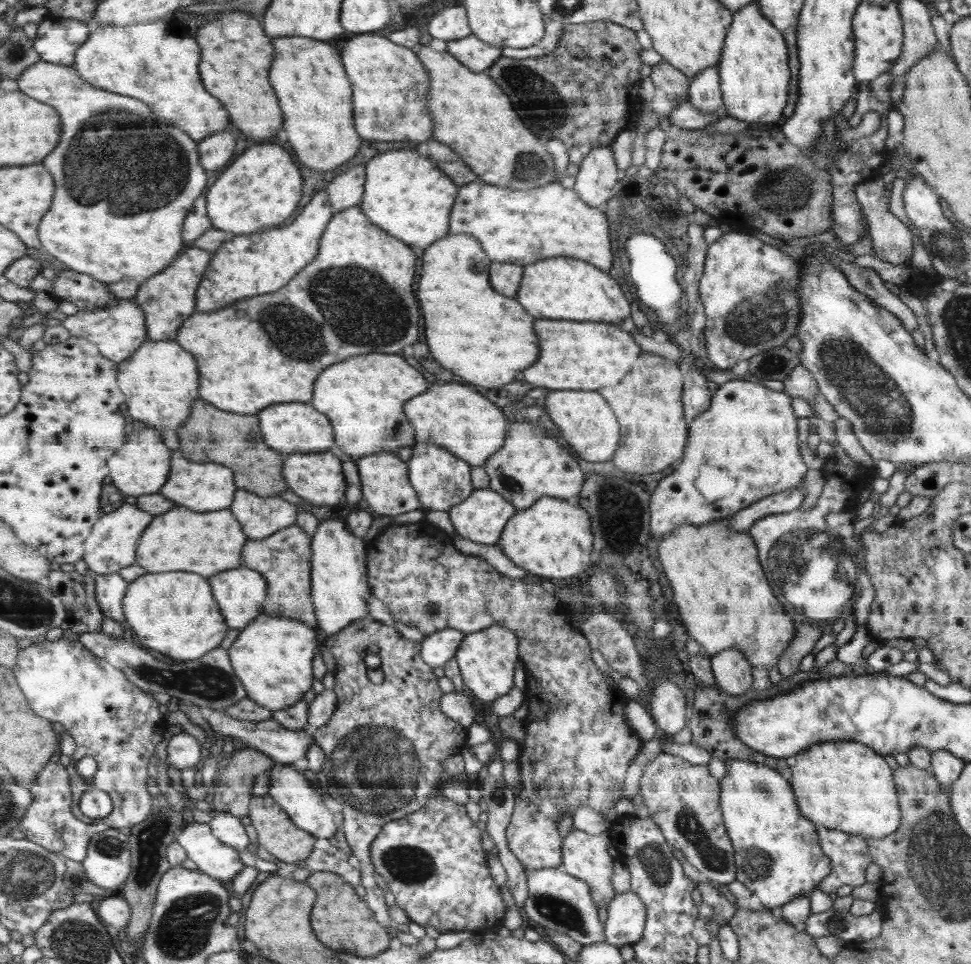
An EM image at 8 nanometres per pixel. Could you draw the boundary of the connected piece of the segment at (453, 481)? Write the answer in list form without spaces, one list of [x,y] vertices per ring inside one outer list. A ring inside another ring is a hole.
[[[422,442],[415,444],[412,458],[408,460],[411,466],[411,484],[419,492],[421,510],[416,512],[404,513],[404,516],[392,517],[392,523],[412,524],[425,520],[425,512],[428,511],[447,511],[463,503],[470,495],[475,492],[474,484],[471,480],[471,466],[466,460],[456,457],[454,453],[441,448],[436,444]]]

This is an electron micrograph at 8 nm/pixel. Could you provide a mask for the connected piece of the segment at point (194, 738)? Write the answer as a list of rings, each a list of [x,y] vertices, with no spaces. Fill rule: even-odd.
[[[182,730],[169,742],[168,762],[180,771],[196,766],[204,756],[200,745],[202,741],[201,735],[193,735]]]

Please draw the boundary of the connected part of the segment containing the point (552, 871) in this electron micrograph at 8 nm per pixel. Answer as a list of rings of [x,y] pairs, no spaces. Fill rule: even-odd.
[[[562,868],[534,869],[526,872],[526,880],[528,894],[523,907],[530,920],[536,921],[544,930],[566,934],[584,946],[605,942],[604,924],[592,902],[590,887],[583,880]]]

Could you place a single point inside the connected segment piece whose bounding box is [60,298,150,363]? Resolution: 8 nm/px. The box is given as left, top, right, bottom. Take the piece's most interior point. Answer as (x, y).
(121, 330)

